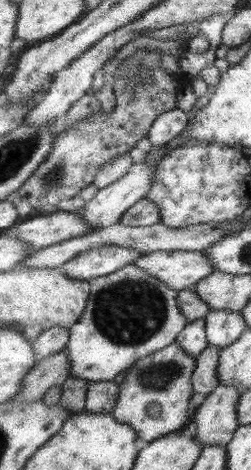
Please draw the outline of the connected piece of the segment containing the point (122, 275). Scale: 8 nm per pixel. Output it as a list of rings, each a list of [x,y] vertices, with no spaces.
[[[133,263],[89,282],[90,294],[86,308],[79,320],[69,328],[69,339],[65,346],[70,361],[69,376],[77,376],[89,382],[113,380],[120,372],[126,372],[137,360],[175,342],[180,331],[188,324],[178,308],[177,291],[168,288],[165,282]]]

